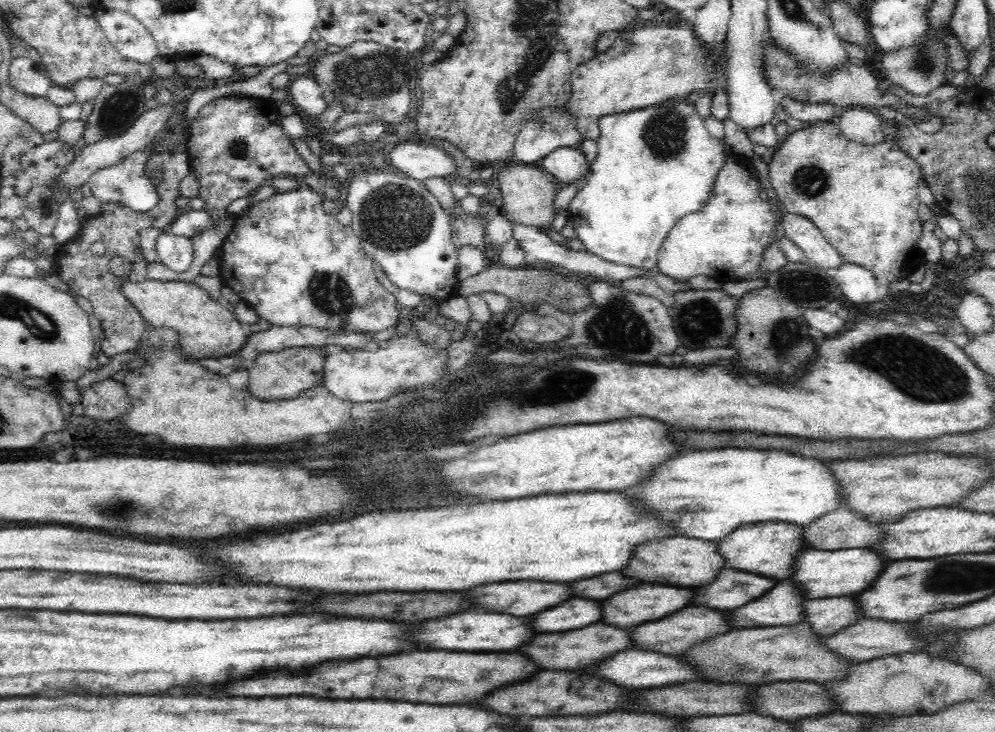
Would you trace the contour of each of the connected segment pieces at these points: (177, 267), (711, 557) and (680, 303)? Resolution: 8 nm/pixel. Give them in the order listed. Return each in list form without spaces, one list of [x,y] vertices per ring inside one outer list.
[[[163,230],[156,242],[157,260],[174,272],[184,272],[192,262],[192,241]]]
[[[672,537],[661,541],[648,541],[636,546],[632,562],[622,570],[626,579],[638,579],[648,585],[663,585],[696,589],[708,586],[726,568],[724,557],[717,550],[717,541],[704,541],[688,537]]]
[[[688,289],[672,293],[674,304],[670,308],[673,329],[678,335],[678,347],[688,348],[688,350],[702,350],[703,348],[724,348],[727,342],[731,341],[732,336],[737,330],[737,311],[738,298],[728,295],[721,289],[697,290]]]

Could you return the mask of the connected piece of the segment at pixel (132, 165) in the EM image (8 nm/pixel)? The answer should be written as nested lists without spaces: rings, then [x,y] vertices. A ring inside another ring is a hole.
[[[139,150],[112,165],[112,168],[104,167],[92,173],[87,180],[89,194],[94,195],[102,203],[120,202],[135,212],[149,212],[158,202],[158,193],[144,176],[146,160],[148,160],[148,154],[144,154],[144,150]]]

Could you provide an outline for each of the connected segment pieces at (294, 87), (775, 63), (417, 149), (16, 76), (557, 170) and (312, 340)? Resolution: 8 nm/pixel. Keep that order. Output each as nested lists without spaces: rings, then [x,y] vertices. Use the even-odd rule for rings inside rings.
[[[292,75],[286,88],[290,102],[302,113],[322,115],[326,109],[323,90],[313,78]]]
[[[766,38],[764,46],[763,70],[768,80],[768,86],[772,87],[776,96],[790,97],[798,103],[810,102],[812,105],[819,103],[831,103],[842,108],[859,107],[859,108],[890,108],[895,110],[900,118],[911,118],[920,125],[920,131],[926,134],[938,134],[944,124],[944,119],[940,117],[928,118],[926,109],[903,103],[901,98],[886,92],[886,84],[868,71],[864,64],[848,62],[841,69],[836,70],[830,78],[821,78],[821,76],[812,76],[805,74],[796,66],[794,59],[788,57],[788,53],[780,47],[772,45],[772,41]]]
[[[398,144],[386,159],[387,170],[398,172],[404,177],[417,181],[448,176],[454,172],[456,164],[436,146],[422,144]]]
[[[30,57],[13,58],[7,75],[13,90],[32,97],[45,97],[52,85],[44,67]]]
[[[579,147],[558,148],[544,156],[540,162],[544,172],[565,186],[581,178],[588,178],[591,172],[590,162]]]
[[[272,325],[268,330],[251,332],[240,350],[224,356],[235,360],[252,360],[266,351],[281,351],[293,346],[324,346],[338,344],[346,348],[364,348],[372,342],[372,334],[354,334],[352,330],[318,329],[318,327],[280,327]]]

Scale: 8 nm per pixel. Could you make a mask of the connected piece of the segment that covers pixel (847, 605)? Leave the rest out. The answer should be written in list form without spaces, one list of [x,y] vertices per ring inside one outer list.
[[[854,597],[808,599],[804,607],[804,623],[812,626],[816,633],[824,637],[836,634],[852,626],[852,623],[866,621],[866,616],[863,616],[863,610]]]

